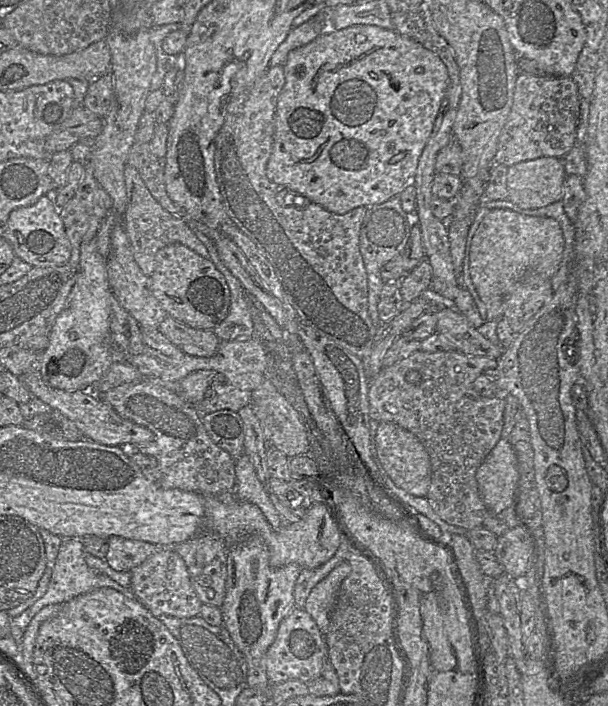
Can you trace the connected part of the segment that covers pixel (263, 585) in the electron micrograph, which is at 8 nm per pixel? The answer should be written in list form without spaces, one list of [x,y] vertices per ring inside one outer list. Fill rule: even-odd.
[[[252,540],[227,550],[226,594],[222,606],[222,624],[232,641],[244,655],[247,663],[247,686],[252,689],[269,689],[272,685],[266,673],[265,654],[273,643],[280,622],[296,607],[294,604],[294,585],[301,568],[294,563],[274,568],[269,563],[270,553],[261,540]]]

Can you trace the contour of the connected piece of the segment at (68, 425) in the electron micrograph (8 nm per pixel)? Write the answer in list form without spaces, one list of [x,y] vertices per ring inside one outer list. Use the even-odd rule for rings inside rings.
[[[53,408],[49,412],[24,421],[23,426],[57,439],[78,441],[84,438],[81,431],[71,420],[59,410]]]

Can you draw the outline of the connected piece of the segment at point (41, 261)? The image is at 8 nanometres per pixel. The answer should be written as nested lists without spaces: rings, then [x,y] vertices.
[[[50,190],[36,203],[14,209],[3,232],[4,238],[12,246],[16,257],[33,267],[58,267],[66,264],[71,257],[71,243],[59,209],[54,204],[57,190]]]

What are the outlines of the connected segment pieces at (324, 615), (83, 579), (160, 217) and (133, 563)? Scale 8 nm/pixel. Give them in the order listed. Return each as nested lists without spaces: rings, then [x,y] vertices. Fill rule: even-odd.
[[[348,561],[341,562],[312,588],[306,599],[303,609],[310,614],[324,636],[330,623],[341,583],[350,572],[351,567]]]
[[[63,539],[59,553],[55,560],[53,573],[49,581],[46,593],[20,615],[14,618],[10,618],[10,630],[18,646],[18,654],[21,650],[22,637],[26,627],[29,625],[32,618],[44,606],[51,604],[64,604],[65,602],[68,602],[81,594],[85,594],[99,588],[112,588],[122,594],[132,595],[132,592],[129,587],[121,586],[105,574],[101,573],[98,570],[91,569],[87,565],[85,561],[85,550],[81,542],[81,539]]]
[[[131,165],[124,169],[127,203],[122,215],[122,224],[128,236],[133,257],[142,273],[151,276],[155,268],[156,253],[163,247],[179,243],[203,258],[208,258],[206,246],[199,240],[190,223],[181,216],[167,212],[151,195],[138,171]]]
[[[111,536],[108,539],[108,550],[105,560],[115,571],[131,572],[149,556],[163,548],[166,547],[160,547],[141,540]]]

